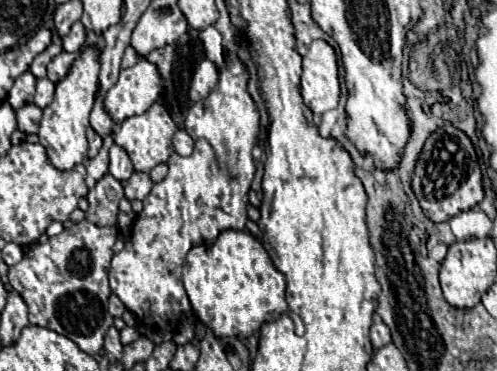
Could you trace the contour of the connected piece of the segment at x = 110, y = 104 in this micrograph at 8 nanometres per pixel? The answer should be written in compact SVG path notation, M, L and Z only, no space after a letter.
M140 58L132 68L120 70L118 82L108 90L104 104L116 122L144 114L160 96L160 74L156 64Z

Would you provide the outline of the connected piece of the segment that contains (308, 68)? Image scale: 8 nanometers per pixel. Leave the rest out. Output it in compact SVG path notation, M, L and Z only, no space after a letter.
M314 40L302 60L302 98L316 116L338 106L338 62L326 40Z

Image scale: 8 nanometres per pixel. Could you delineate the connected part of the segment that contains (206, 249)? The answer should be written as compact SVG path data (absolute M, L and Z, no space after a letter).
M222 230L214 244L200 242L190 248L184 272L184 288L198 320L214 334L248 338L262 322L270 322L286 312L286 278L276 270L268 252L248 230Z

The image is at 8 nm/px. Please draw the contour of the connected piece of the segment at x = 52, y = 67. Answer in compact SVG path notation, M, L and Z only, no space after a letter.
M60 52L58 56L54 56L52 62L48 64L48 80L52 80L54 84L60 82L68 74L68 70L70 70L72 62L76 60L76 56L78 54L68 54L68 52Z

